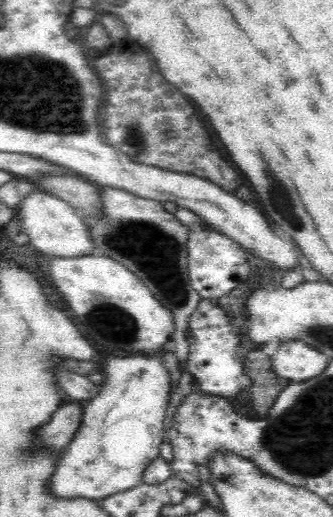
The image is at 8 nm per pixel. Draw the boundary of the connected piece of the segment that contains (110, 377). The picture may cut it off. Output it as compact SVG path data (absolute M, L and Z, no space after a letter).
M141 354L139 356L112 356L106 366L105 366L105 377L104 384L99 390L97 396L93 396L91 400L83 402L83 418L81 418L81 426L79 430L75 432L73 440L65 447L65 449L60 453L59 462L57 462L57 468L54 476L50 478L50 490L52 494L58 496L58 498L89 498L90 500L101 500L108 498L109 496L118 494L119 492L129 491L130 489L136 488L139 484L144 482L145 468L157 458L159 455L159 450L161 450L161 444L165 440L165 435L167 431L165 430L165 424L163 423L163 418L165 418L165 410L169 404L169 399L171 395L171 377L169 377L169 371L163 365L161 361L161 354Z

